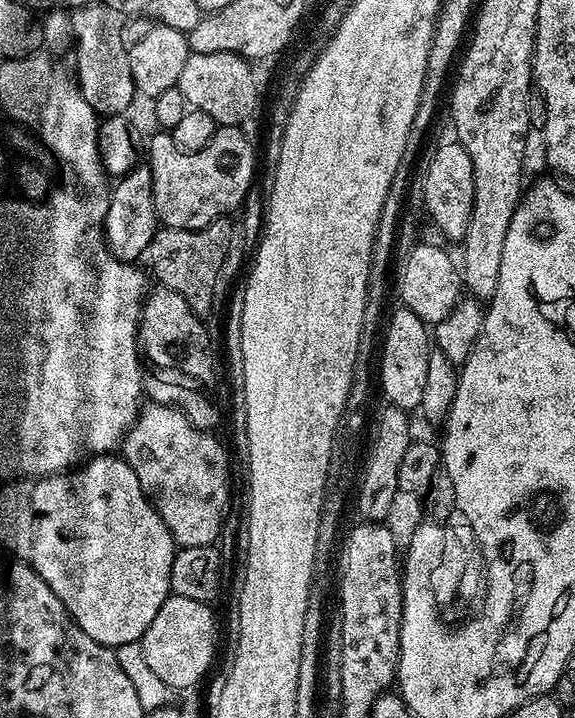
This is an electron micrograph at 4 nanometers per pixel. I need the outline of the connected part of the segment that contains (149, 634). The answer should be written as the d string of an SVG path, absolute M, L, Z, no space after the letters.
M169 595L168 600L162 602L162 610L154 614L154 622L150 622L144 639L139 641L147 665L172 689L192 688L204 675L203 680L209 675L208 667L216 656L216 616L212 613L212 607L211 603L194 602L194 598Z

